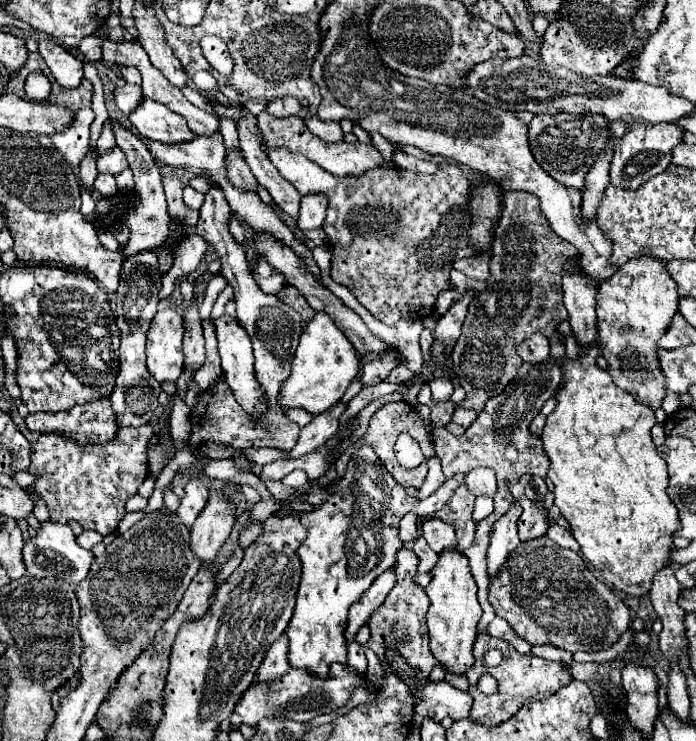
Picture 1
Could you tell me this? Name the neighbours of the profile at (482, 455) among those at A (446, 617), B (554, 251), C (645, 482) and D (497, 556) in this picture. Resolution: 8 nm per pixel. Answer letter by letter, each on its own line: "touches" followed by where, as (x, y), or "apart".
A: touches (476, 591)
B: touches (503, 388)
C: touches (547, 456)
D: touches (489, 536)

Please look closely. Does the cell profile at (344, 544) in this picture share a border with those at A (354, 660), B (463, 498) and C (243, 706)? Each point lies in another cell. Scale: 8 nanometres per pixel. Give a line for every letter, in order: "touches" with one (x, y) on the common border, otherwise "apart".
A: touches (346, 654)
B: touches (444, 505)
C: touches (318, 677)

